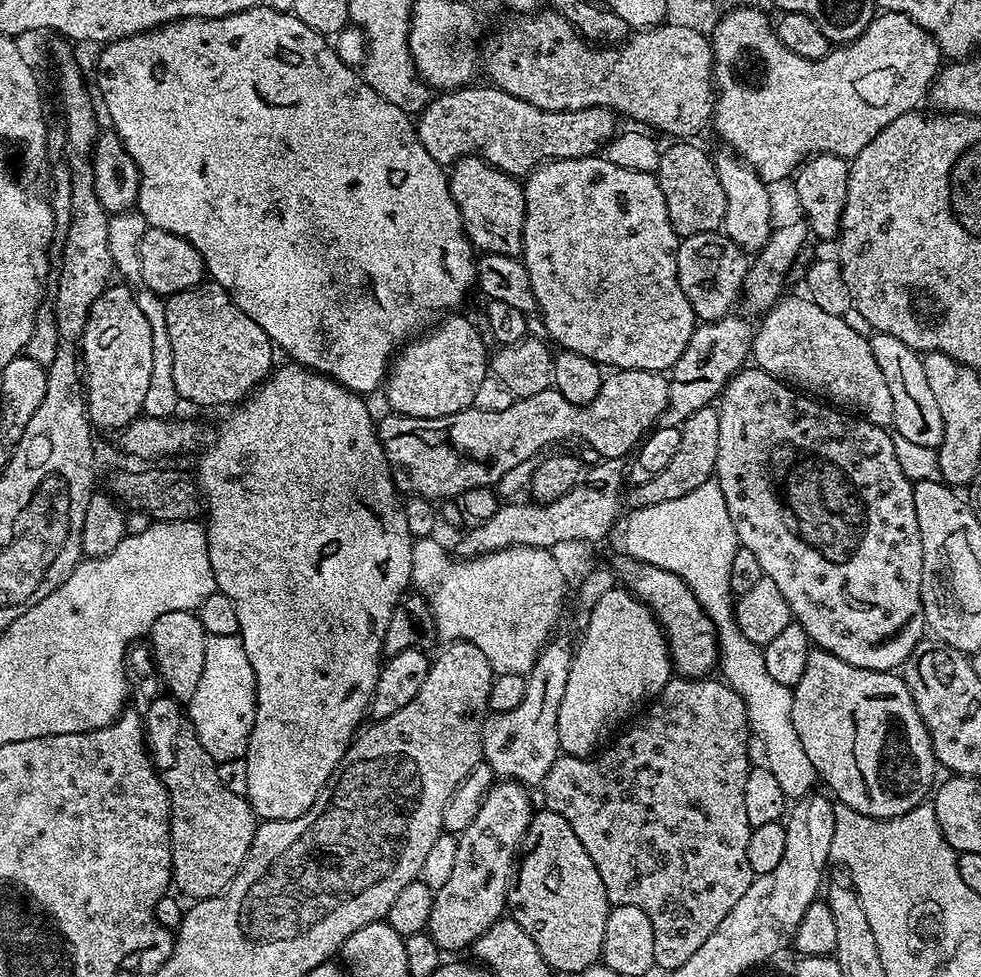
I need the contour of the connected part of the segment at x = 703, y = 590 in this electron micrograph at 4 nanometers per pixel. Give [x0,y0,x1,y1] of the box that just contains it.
[623,479,818,796]

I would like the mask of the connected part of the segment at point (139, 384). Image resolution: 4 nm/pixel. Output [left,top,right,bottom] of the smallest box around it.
[78,287,153,430]

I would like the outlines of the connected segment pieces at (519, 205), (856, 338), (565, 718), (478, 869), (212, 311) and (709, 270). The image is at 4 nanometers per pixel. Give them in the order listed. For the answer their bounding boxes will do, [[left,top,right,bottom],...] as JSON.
[[448,156,524,257],[752,296,894,427],[558,586,674,756],[427,780,534,953],[165,282,273,408],[676,232,749,322]]

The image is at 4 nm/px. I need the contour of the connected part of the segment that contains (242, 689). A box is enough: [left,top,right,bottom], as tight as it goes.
[186,636,256,762]

